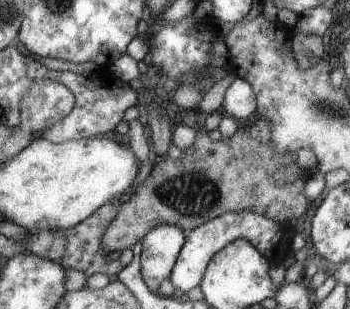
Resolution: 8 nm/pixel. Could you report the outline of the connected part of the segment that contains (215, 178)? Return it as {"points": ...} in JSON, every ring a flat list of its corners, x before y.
{"points":[[259,118,253,126,237,129,231,137,213,141,197,126,195,143,183,149,181,159,163,159,149,177,124,198,116,220,103,238,108,253,132,248,157,225,179,225,189,233,225,213,253,212,275,222,299,218,307,211,305,185,309,174,297,165,296,153,277,153,272,143,272,123]]}

